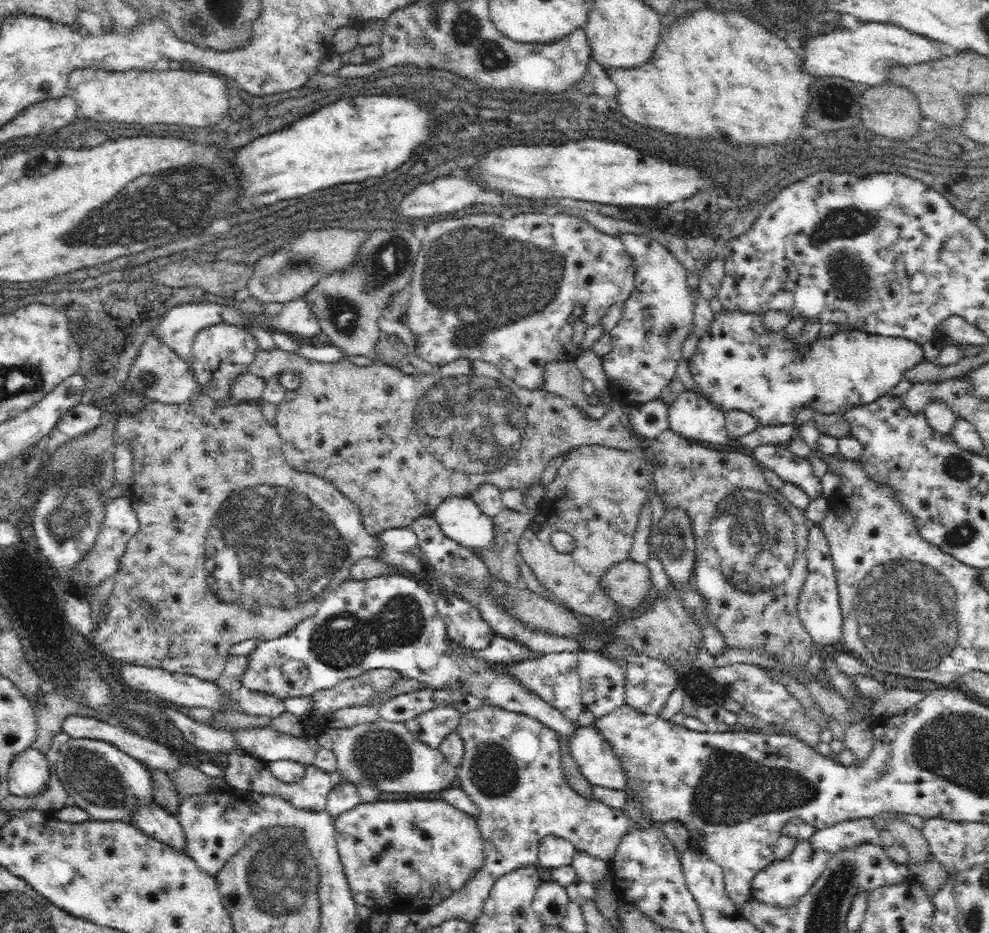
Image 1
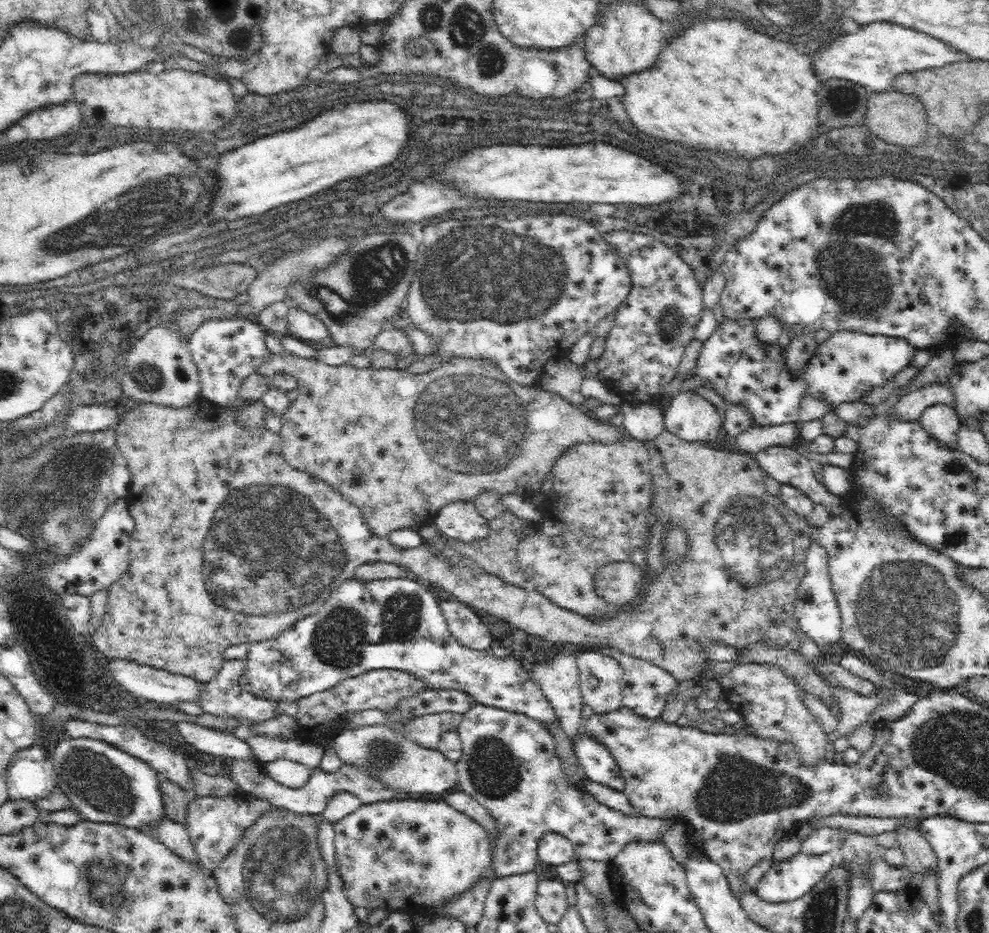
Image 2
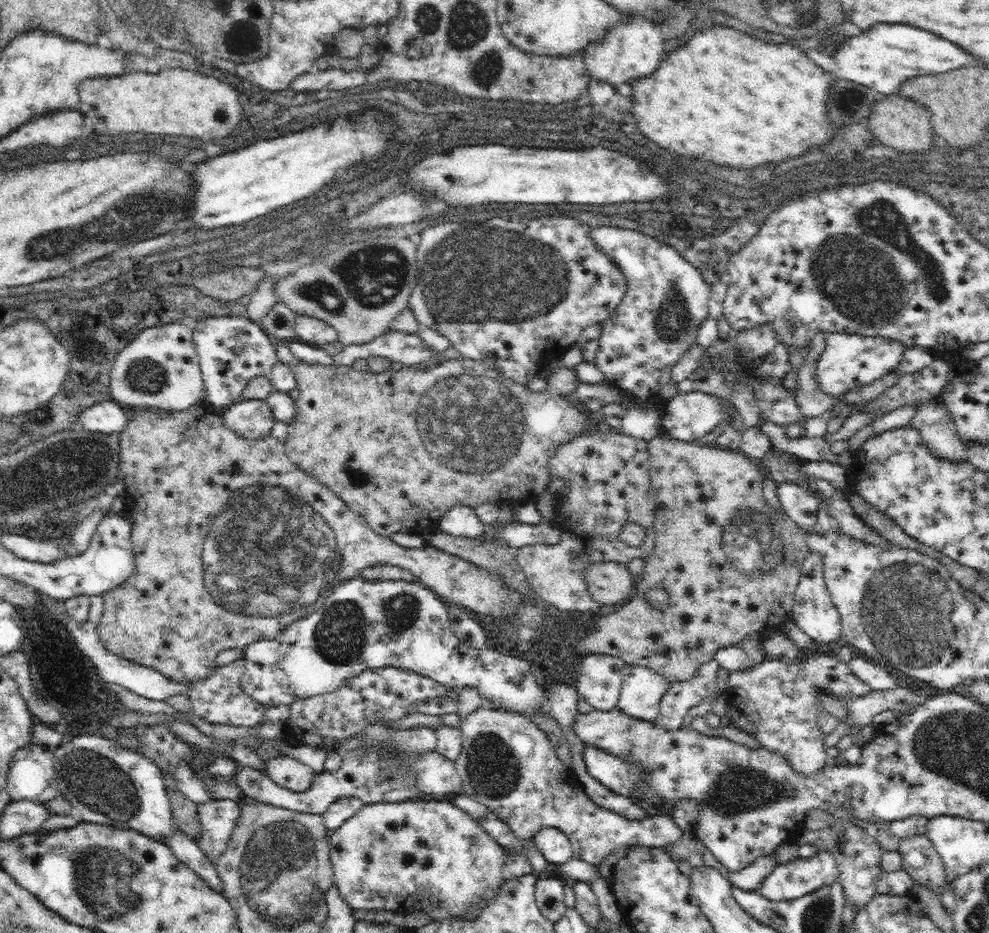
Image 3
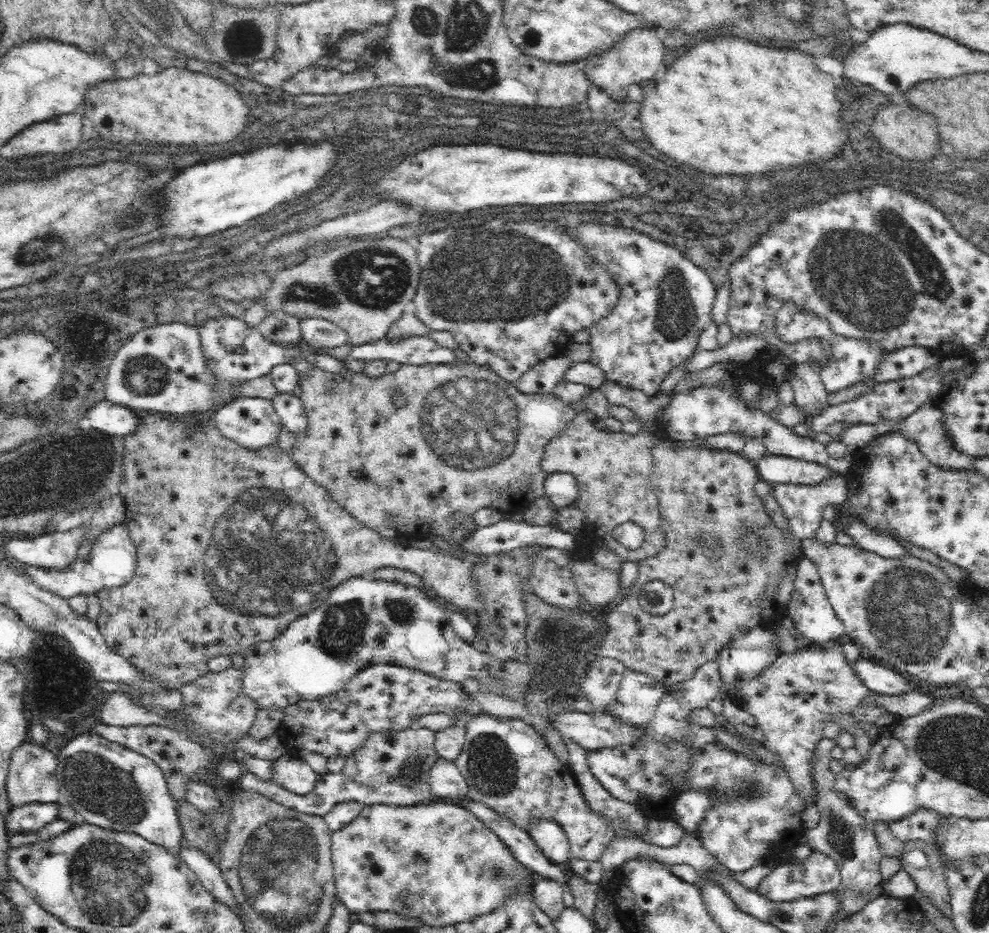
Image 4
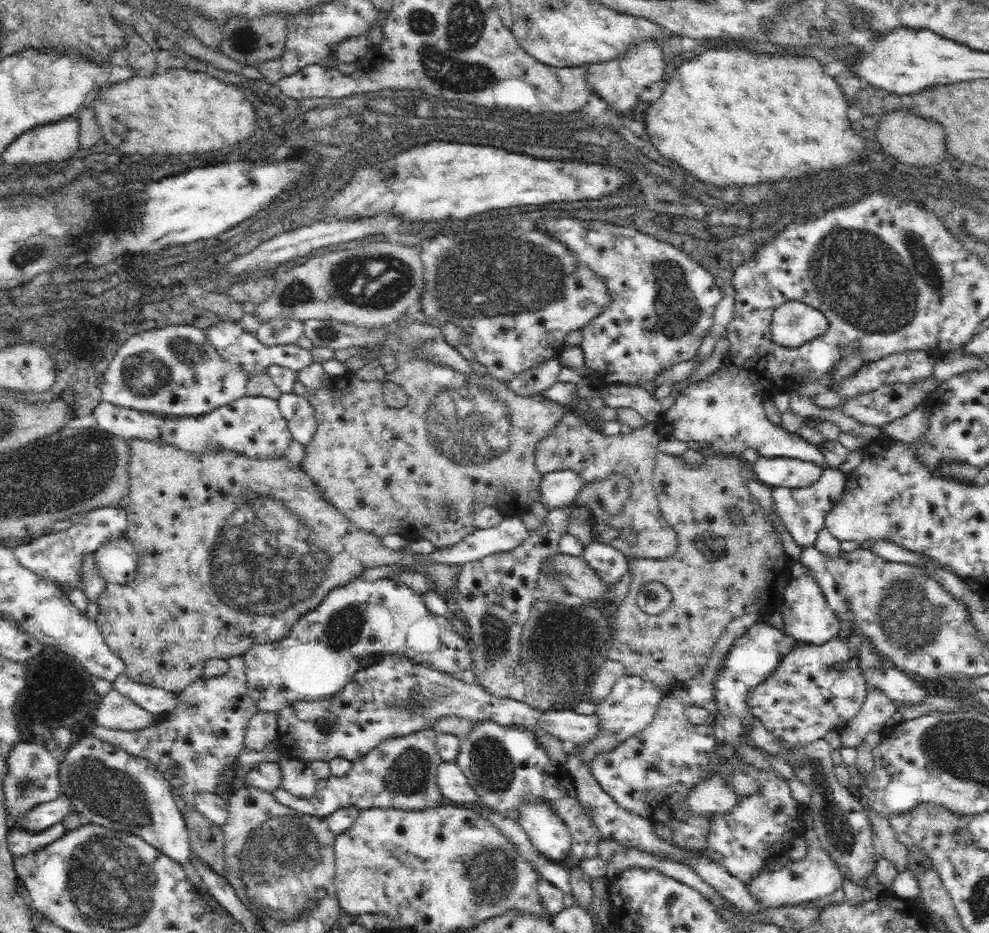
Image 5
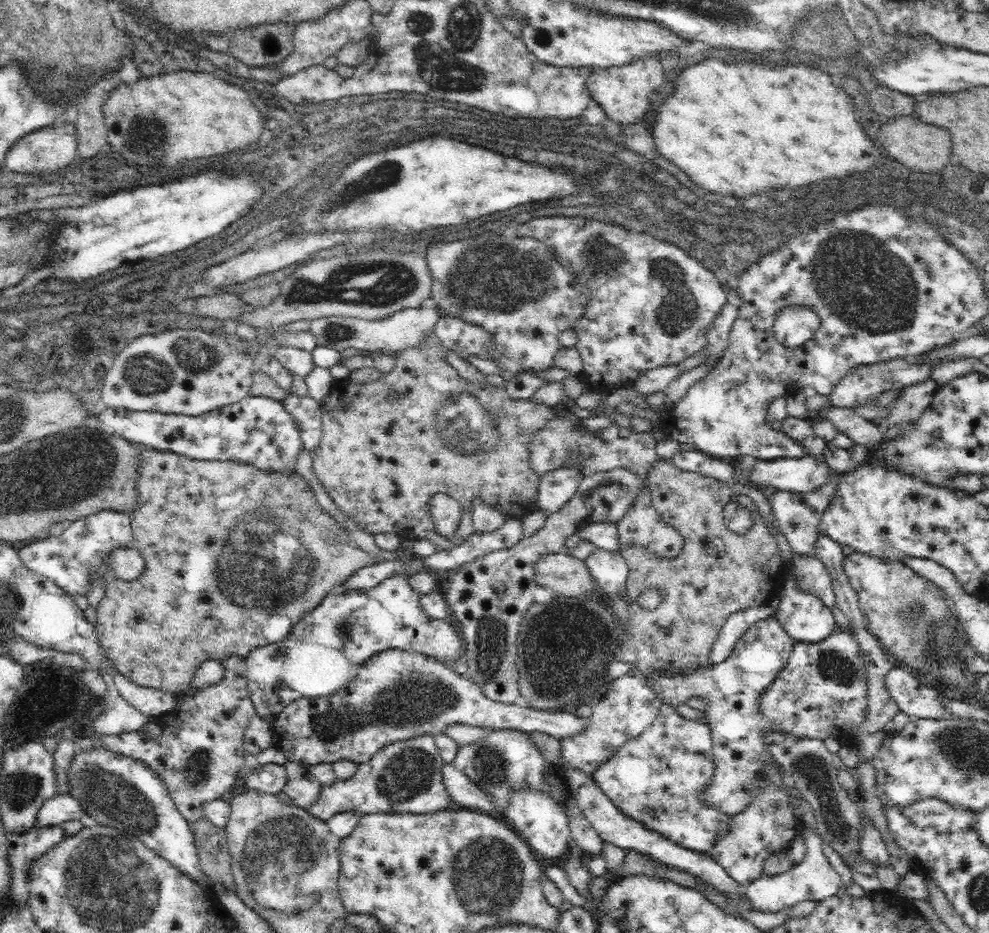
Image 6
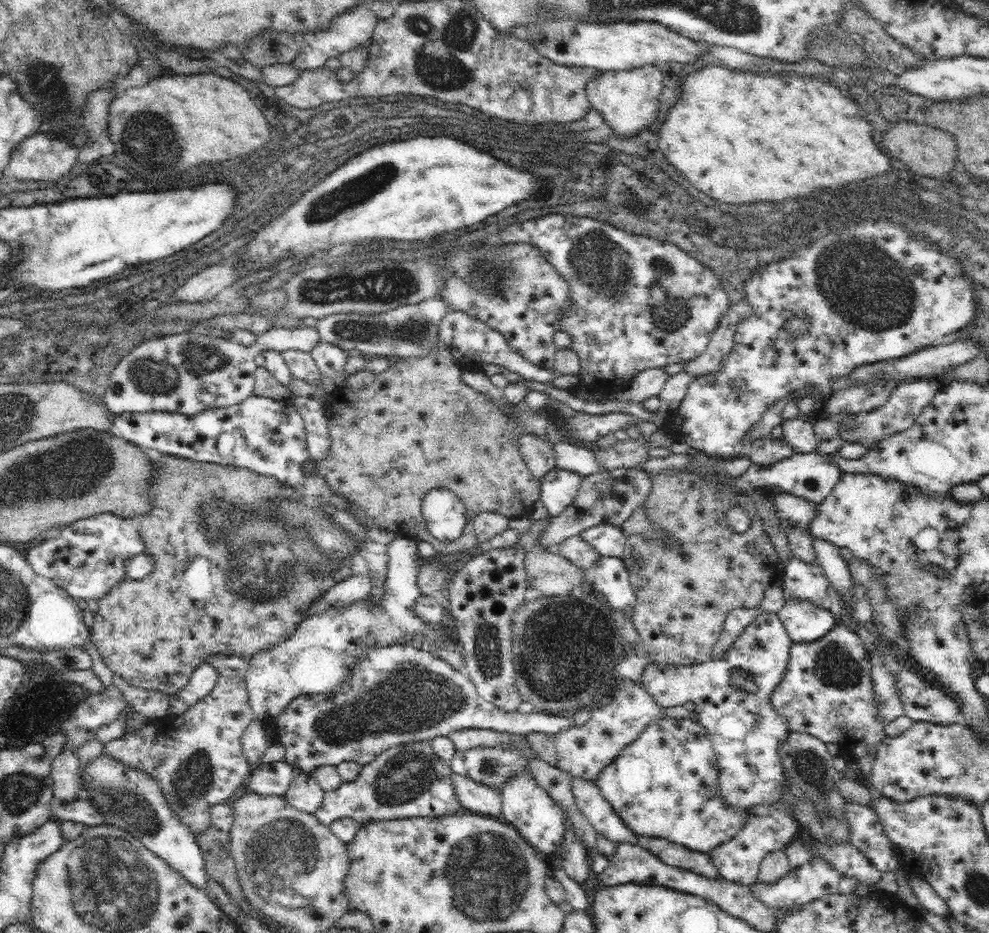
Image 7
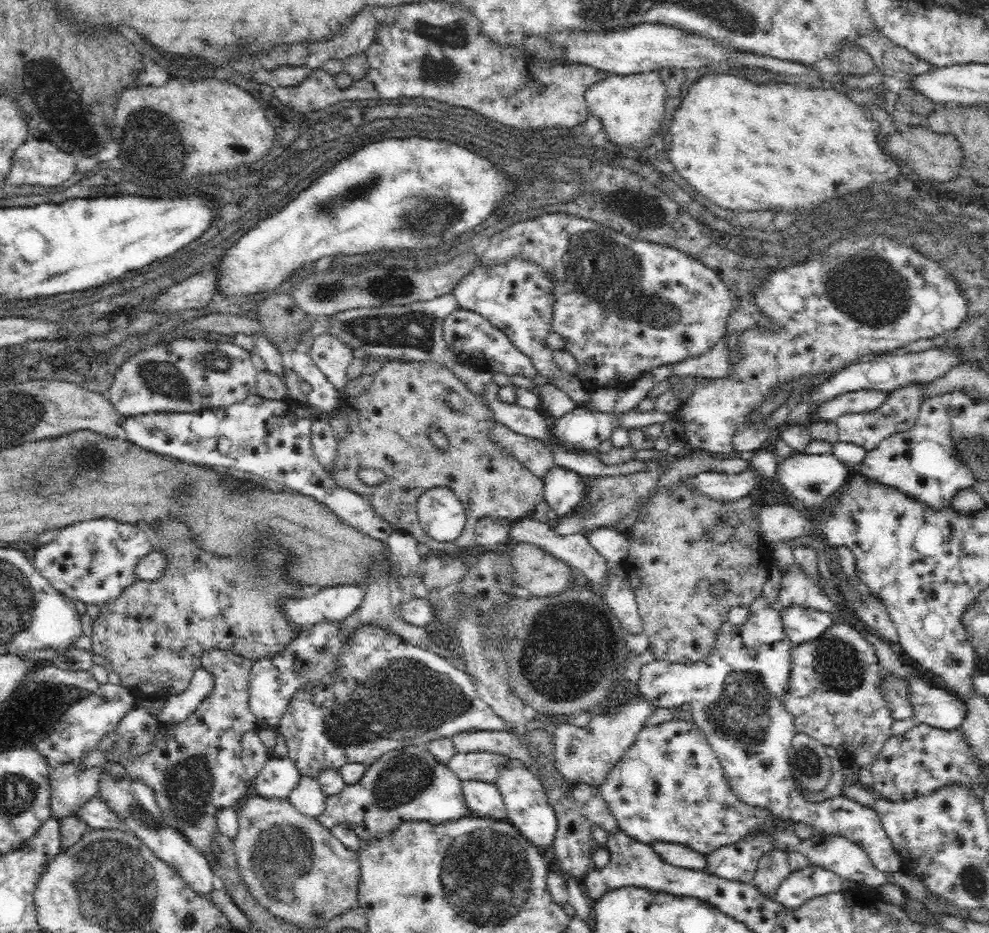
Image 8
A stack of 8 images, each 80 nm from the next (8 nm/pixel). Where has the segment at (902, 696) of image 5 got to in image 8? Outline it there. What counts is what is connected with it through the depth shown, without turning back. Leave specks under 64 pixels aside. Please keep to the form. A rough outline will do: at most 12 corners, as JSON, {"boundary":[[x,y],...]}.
{"boundary":[[911,683],[917,723],[962,727],[968,706],[952,690]]}

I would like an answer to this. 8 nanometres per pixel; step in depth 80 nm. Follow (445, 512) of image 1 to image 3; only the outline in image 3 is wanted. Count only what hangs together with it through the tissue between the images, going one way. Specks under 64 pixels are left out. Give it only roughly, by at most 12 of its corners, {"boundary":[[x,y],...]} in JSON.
{"boundary":[[456,505],[439,520],[438,530],[477,538],[485,526],[470,506]]}

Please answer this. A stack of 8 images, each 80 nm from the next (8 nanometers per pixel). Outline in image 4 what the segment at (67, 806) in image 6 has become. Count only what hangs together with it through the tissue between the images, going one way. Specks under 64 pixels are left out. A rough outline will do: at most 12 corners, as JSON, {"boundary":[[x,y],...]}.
{"boundary":[[60,803],[11,808],[7,832],[40,830],[58,819]]}

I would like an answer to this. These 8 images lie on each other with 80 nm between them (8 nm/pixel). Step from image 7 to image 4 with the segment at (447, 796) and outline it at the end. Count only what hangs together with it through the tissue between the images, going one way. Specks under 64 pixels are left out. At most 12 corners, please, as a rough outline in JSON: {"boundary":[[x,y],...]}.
{"boundary":[[428,728],[368,737],[339,773],[297,795],[246,771],[256,790],[323,817],[335,804],[427,805],[439,754]]}

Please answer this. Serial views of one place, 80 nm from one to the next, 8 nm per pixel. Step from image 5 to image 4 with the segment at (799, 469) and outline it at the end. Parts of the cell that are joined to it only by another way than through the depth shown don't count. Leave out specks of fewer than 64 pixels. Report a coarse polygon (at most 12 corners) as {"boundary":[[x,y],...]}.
{"boundary":[[764,454],[760,479],[814,485],[842,475],[804,459]]}

